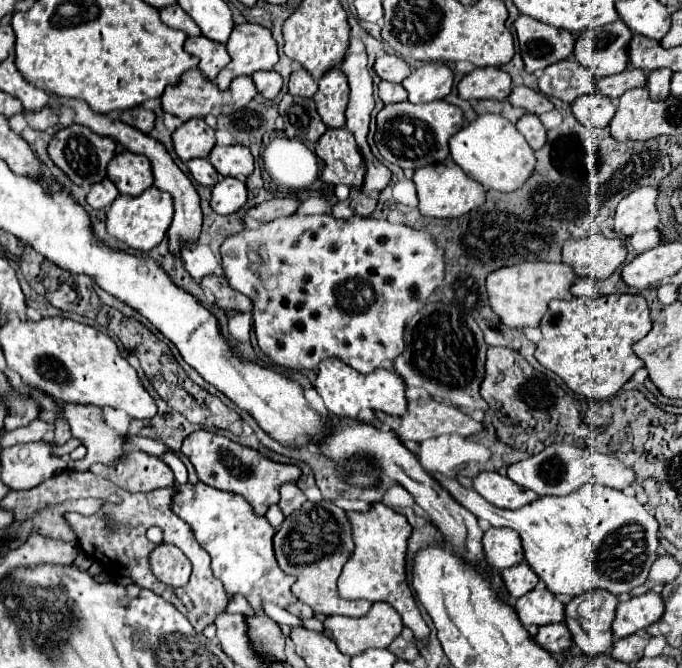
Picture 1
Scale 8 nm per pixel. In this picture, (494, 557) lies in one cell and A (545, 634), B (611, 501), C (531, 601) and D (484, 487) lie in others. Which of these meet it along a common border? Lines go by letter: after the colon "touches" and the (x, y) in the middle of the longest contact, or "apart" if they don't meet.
A: apart
B: touches (518, 536)
C: apart
D: apart

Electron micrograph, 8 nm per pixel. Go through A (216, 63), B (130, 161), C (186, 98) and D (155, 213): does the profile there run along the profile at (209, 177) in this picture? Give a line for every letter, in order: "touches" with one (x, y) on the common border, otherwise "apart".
A: apart
B: apart
C: apart
D: apart

